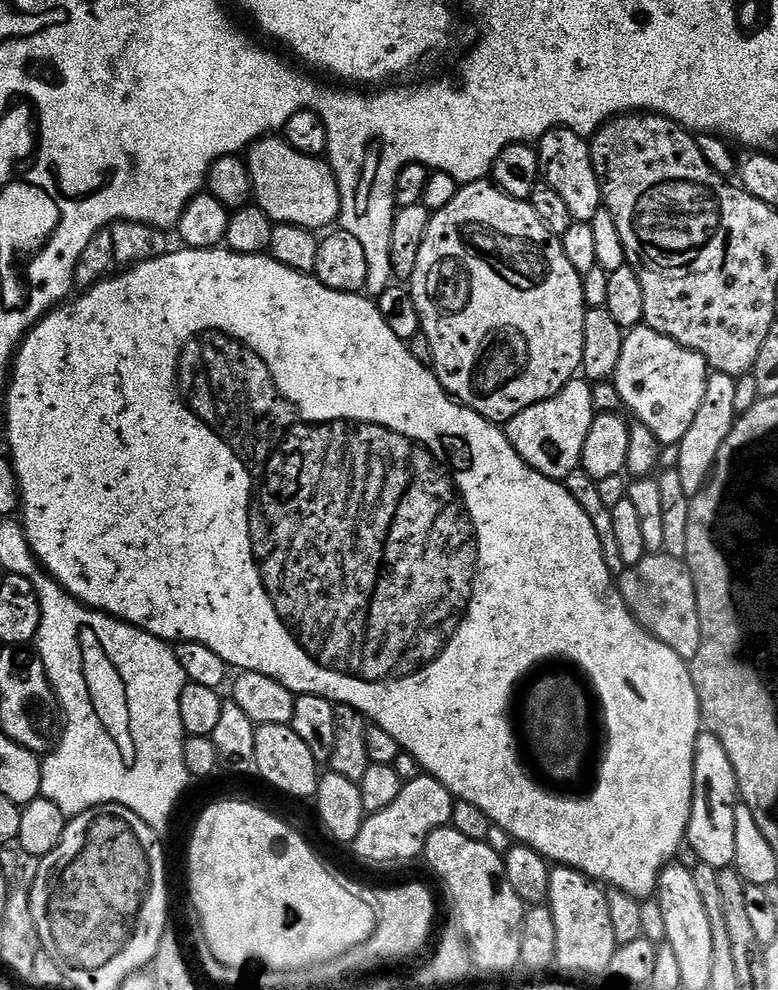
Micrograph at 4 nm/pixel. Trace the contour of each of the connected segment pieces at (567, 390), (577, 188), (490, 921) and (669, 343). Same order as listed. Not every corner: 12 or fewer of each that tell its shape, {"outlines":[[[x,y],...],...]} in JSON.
{"outlines":[[[573,378],[506,424],[535,472],[580,467],[598,415],[592,384]],[[555,128],[538,141],[543,183],[573,221],[591,224],[602,182],[585,137]],[[451,826],[422,853],[458,931],[497,973],[521,963],[526,905],[491,843]],[[627,329],[621,405],[676,446],[710,369],[666,334]]]}

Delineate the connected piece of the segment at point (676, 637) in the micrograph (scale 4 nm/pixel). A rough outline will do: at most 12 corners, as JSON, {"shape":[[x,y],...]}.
{"shape":[[646,555],[625,567],[632,617],[691,662],[702,642],[683,559]]}

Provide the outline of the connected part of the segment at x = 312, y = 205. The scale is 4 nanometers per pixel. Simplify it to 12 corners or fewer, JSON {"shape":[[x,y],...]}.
{"shape":[[283,138],[247,149],[255,203],[276,224],[328,230],[342,184]]}

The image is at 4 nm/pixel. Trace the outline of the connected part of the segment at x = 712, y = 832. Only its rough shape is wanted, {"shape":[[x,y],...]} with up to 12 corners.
{"shape":[[694,746],[687,847],[730,868],[740,794],[726,746]]}

